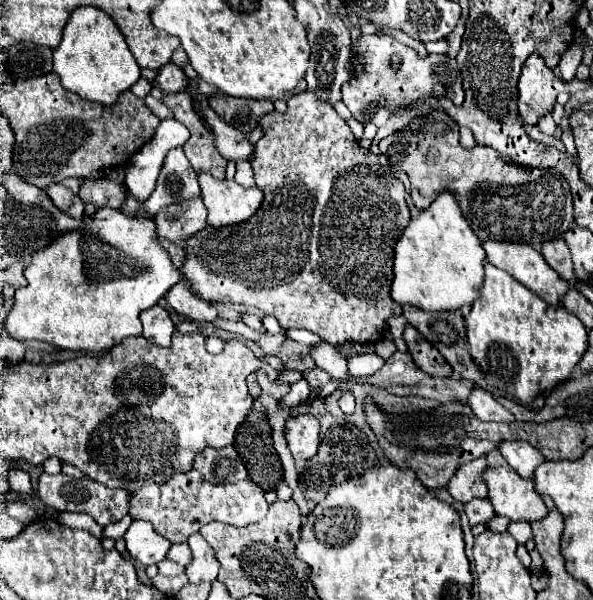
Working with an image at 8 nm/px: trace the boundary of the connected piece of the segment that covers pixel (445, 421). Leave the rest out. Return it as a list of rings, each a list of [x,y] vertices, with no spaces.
[[[366,399],[366,419],[374,429],[386,457],[390,457],[390,461],[400,469],[412,469],[422,485],[426,485],[430,491],[446,487],[456,469],[472,461],[470,441],[466,441],[466,433],[462,433],[462,421],[458,421],[458,403],[406,415],[384,415],[372,405],[372,399]]]

